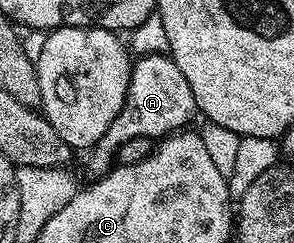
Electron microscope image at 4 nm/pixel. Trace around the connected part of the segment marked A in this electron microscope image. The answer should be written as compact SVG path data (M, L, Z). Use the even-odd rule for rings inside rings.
M152 53L146 57L137 57L132 62L127 95L115 123L111 123L111 127L107 127L107 131L98 139L96 145L88 150L87 157L89 157L89 169L93 172L92 176L94 178L104 177L110 169L114 168L117 149L123 147L123 143L127 143L127 139L139 139L140 137L164 139L184 130L188 126L185 124L192 117L195 117L196 113L195 95L191 95L191 87L187 87L187 79L183 79L183 71L179 71L179 67L174 63L172 57L163 53Z

